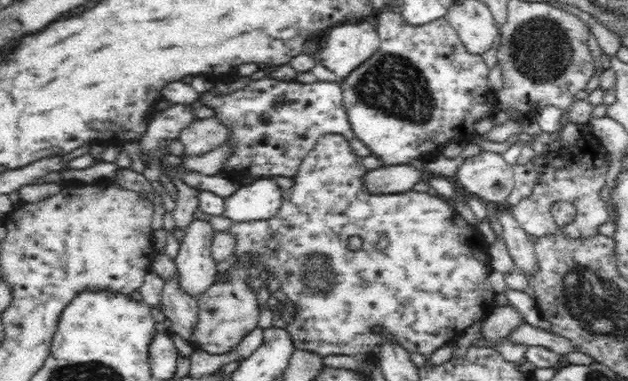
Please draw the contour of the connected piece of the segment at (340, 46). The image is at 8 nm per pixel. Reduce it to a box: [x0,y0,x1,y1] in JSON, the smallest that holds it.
[319,23,380,79]

